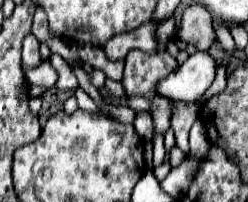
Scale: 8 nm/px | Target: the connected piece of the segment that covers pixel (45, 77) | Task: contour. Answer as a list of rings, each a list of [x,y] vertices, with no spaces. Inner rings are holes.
[[[43,62],[37,68],[27,68],[23,64],[23,74],[25,74],[25,80],[29,84],[39,84],[39,86],[51,88],[57,82],[57,72],[55,72],[55,68],[49,62]]]

